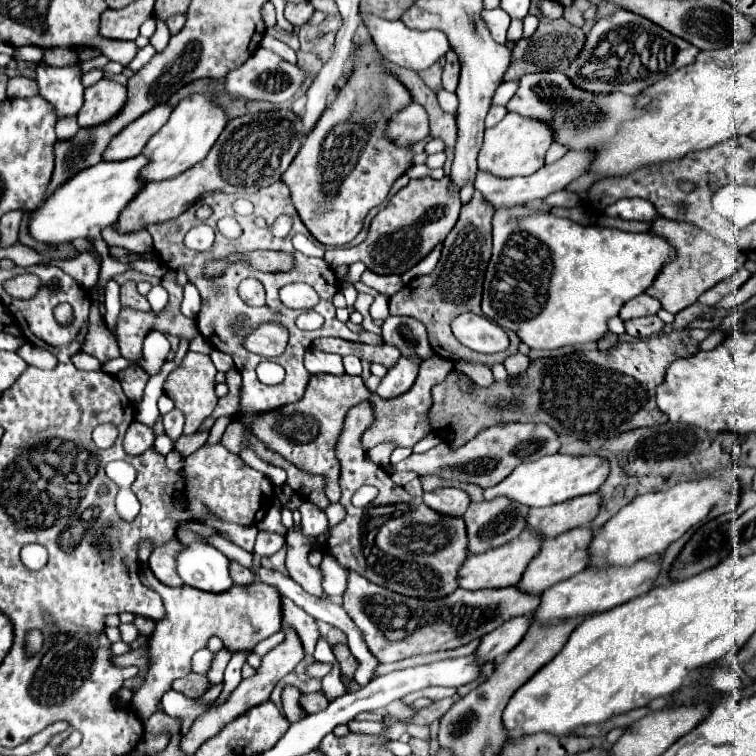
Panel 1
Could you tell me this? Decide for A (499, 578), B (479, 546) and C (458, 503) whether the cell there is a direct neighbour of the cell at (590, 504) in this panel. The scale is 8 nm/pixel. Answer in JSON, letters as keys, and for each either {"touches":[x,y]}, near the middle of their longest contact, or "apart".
{"A":{"touches":[536,532]},"B":{"touches":[527,518]},"C":"apart"}

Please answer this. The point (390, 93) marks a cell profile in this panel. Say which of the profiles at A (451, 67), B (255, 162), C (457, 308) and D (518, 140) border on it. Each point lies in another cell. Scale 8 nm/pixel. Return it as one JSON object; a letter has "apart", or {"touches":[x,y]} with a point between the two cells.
{"A":"apart","B":{"touches":[293,158]},"C":"apart","D":"apart"}

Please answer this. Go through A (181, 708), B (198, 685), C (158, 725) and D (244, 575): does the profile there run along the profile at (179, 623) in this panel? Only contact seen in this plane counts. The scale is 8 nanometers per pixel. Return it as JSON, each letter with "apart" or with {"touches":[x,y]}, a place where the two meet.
{"A":{"touches":[163,694]},"B":{"touches":[179,677]},"C":{"touches":[150,716]},"D":{"touches":[246,585]}}

